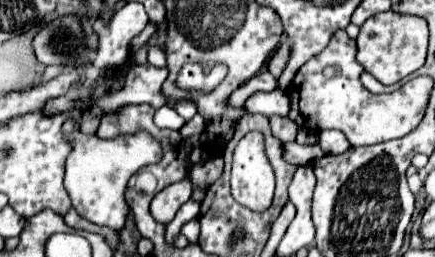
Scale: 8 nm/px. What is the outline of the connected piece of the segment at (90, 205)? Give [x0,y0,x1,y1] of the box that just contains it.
[64,121,162,229]

